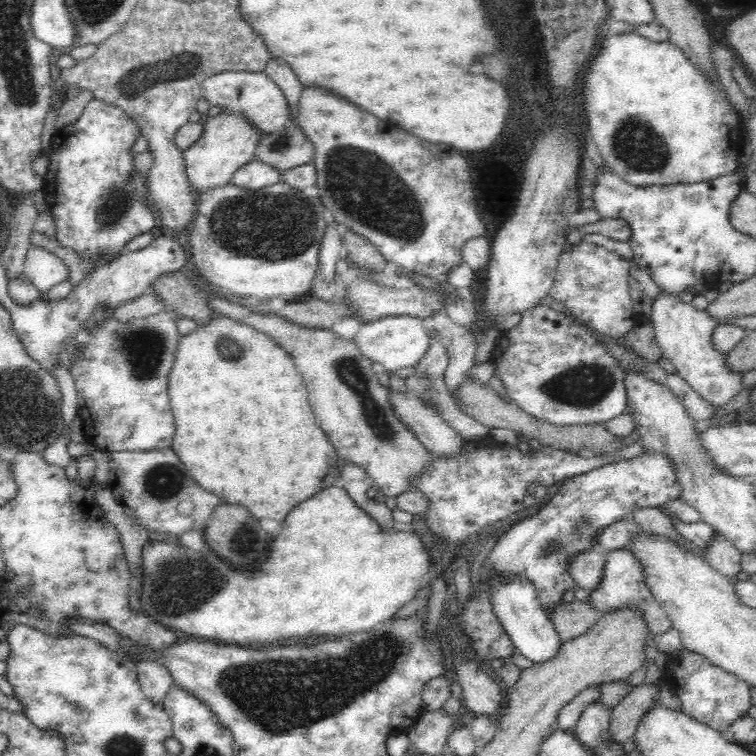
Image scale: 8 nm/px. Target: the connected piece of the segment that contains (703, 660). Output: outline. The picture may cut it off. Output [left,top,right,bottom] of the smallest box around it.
[663,647,753,731]

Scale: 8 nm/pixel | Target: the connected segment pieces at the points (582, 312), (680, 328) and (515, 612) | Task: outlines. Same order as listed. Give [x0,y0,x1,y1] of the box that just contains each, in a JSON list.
[[548,242,636,340],[651,292,743,406],[493,579,564,664]]

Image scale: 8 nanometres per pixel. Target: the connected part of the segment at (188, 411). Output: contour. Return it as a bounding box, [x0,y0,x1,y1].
[168,315,341,524]

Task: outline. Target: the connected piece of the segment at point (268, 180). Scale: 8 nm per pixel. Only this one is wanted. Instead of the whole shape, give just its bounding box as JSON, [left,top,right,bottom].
[231,158,282,190]

